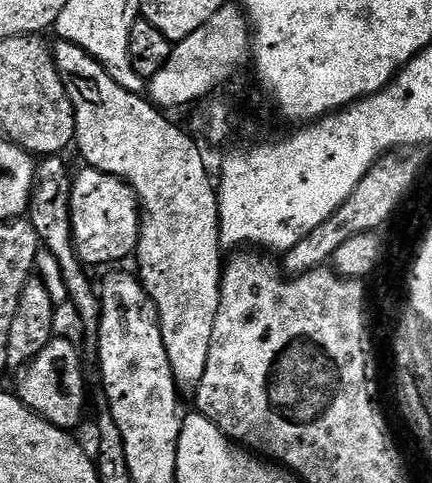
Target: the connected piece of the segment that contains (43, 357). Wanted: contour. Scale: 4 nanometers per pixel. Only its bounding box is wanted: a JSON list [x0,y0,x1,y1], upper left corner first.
[16,337,88,429]

